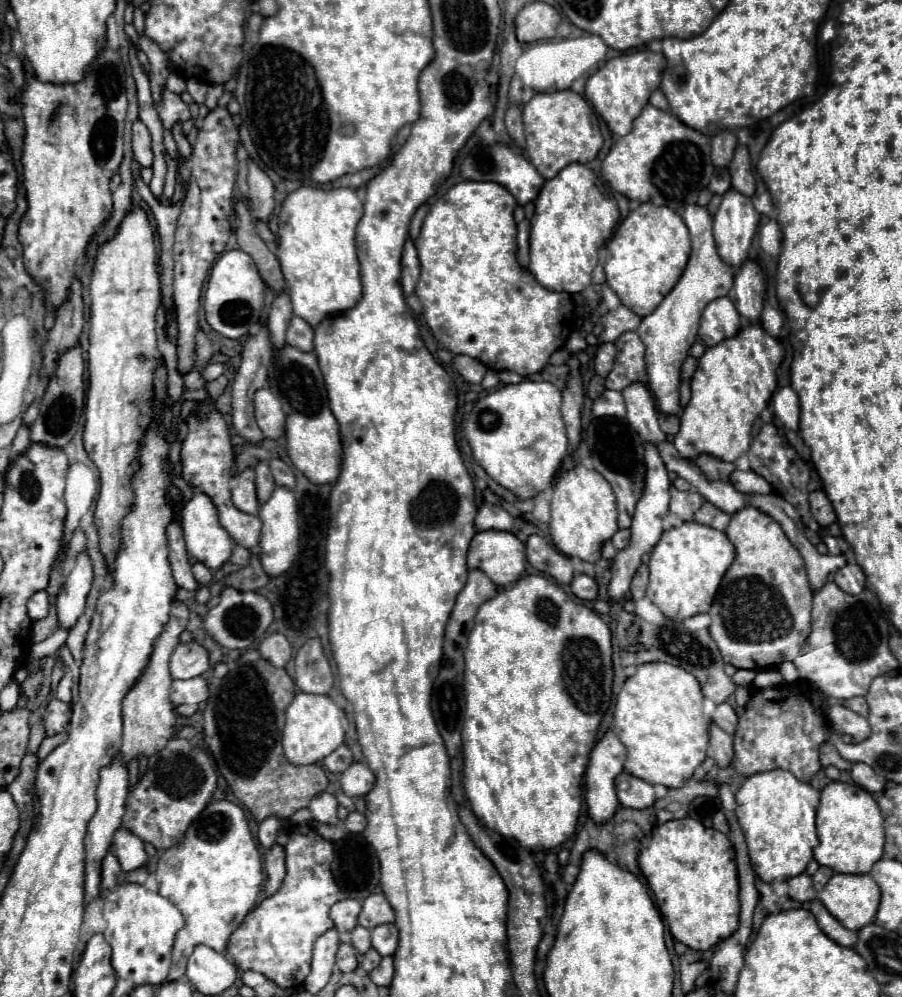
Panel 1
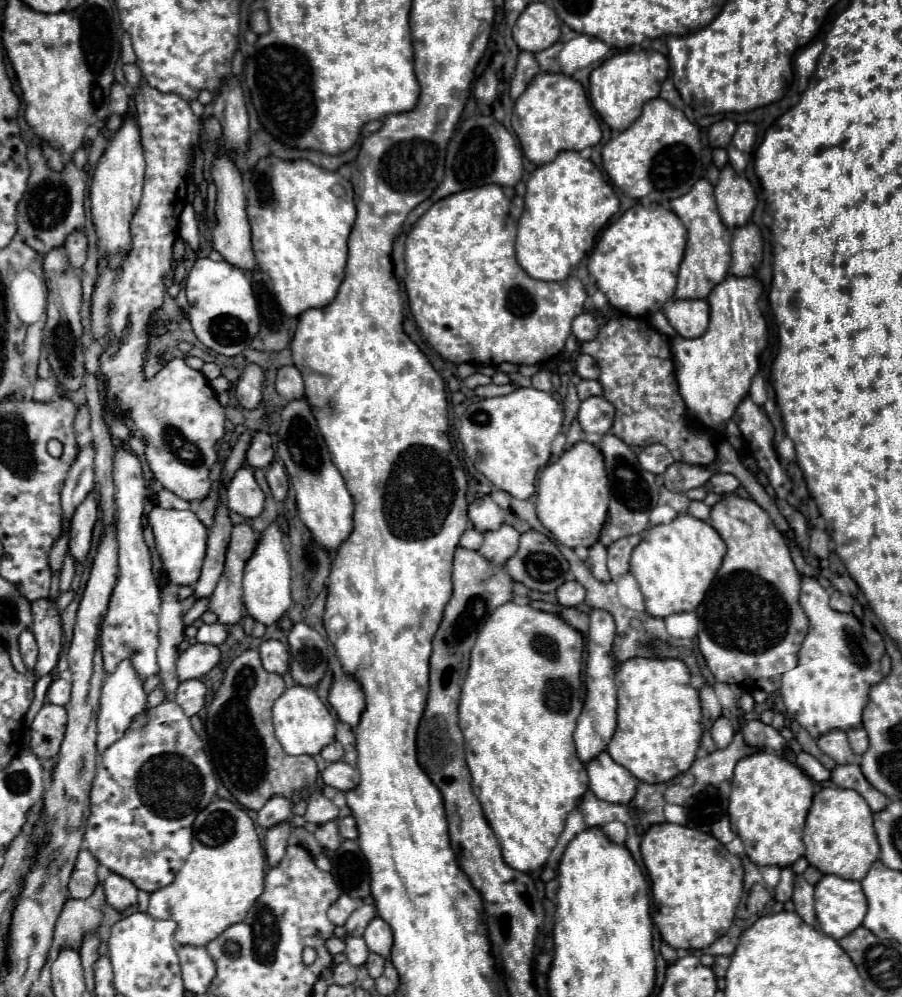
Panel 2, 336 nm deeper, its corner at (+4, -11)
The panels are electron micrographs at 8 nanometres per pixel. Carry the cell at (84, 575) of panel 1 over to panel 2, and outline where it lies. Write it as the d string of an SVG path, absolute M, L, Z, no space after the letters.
M91 490L85 500L77 506L73 520L71 520L71 538L69 538L69 550L77 562L85 560L89 548L91 548L91 532L97 518L97 500L95 492Z

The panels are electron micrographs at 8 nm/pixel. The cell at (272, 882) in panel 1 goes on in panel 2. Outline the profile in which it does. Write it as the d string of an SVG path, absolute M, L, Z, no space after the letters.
M281 822L277 826L271 826L267 830L265 836L265 852L267 852L267 860L271 866L279 864L281 858L285 856L285 848L287 848L287 838L291 834L293 826L289 822Z

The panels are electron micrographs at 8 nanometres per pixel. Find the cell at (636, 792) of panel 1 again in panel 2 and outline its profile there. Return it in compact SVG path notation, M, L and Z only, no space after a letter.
M601 752L597 758L589 760L585 768L589 774L589 788L601 800L623 804L623 800L631 800L631 796L635 796L637 778L631 776L631 772L621 764L613 762L607 752Z

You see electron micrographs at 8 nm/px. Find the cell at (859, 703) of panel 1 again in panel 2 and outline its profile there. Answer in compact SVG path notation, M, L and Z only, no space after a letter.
M803 578L801 582L801 608L809 618L809 632L799 650L799 666L785 672L781 678L781 698L787 708L787 718L797 720L813 738L819 738L829 730L853 730L861 728L861 712L869 702L869 688L875 686L883 676L879 670L881 656L885 654L885 642L875 626L867 626L853 614L835 612L829 606L829 594L815 578Z

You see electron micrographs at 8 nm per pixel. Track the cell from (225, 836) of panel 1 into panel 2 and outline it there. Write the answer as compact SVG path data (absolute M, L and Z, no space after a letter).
M215 798L205 810L201 810L193 822L193 854L185 862L185 866L175 876L173 884L157 890L149 898L149 914L157 920L169 918L177 922L177 930L173 934L177 944L189 946L205 946L215 936L219 936L231 924L241 922L249 908L263 892L263 878L265 878L265 858L261 850L259 836L255 832L253 820L241 808L237 808L231 800Z

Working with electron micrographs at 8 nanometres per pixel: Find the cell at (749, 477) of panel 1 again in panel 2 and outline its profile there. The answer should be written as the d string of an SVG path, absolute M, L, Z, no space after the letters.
M715 474L705 482L705 488L715 494L725 494L725 492L735 492L739 488L739 480L733 474Z

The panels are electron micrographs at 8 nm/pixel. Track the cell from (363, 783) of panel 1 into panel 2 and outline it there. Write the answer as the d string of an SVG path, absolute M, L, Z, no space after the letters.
M343 760L331 762L325 768L325 772L321 774L321 778L323 778L323 782L327 786L333 786L333 788L337 788L341 792L347 792L347 790L355 788L355 784L359 784L359 772L353 766L349 766L347 762L343 762Z

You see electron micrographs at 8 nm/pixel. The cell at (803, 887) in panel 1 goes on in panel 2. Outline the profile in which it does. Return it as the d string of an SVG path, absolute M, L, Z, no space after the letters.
M781 868L781 880L775 888L775 900L787 902L787 900L791 900L791 892L793 892L793 870Z

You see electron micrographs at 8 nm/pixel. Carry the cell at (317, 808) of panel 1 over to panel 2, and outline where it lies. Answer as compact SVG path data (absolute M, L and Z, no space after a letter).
M311 792L309 804L307 804L307 812L305 812L305 820L307 822L323 824L323 822L335 820L337 816L339 816L339 810L329 798L325 798L321 792Z

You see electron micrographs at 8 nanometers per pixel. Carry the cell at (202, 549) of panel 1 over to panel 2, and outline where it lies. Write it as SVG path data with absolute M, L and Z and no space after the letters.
M153 506L149 512L149 526L155 536L155 550L161 560L161 570L169 584L173 586L191 586L199 578L203 558L205 558L205 542L207 542L207 528L203 528L201 520L195 516L193 510L163 510Z

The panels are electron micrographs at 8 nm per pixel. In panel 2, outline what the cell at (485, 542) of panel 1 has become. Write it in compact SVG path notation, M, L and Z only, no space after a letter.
M503 524L497 530L485 532L483 538L485 540L479 552L495 564L505 564L515 554L517 544L519 544L519 532L509 524Z

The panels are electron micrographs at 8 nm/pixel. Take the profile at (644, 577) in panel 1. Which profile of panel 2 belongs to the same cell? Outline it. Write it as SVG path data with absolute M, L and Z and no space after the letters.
M635 534L635 536L625 536L625 538L615 540L615 542L607 548L607 554L609 554L607 568L609 568L609 574L611 574L613 580L617 580L621 574L629 572L629 558L631 558L633 548L639 544L639 540L641 540L639 534Z

